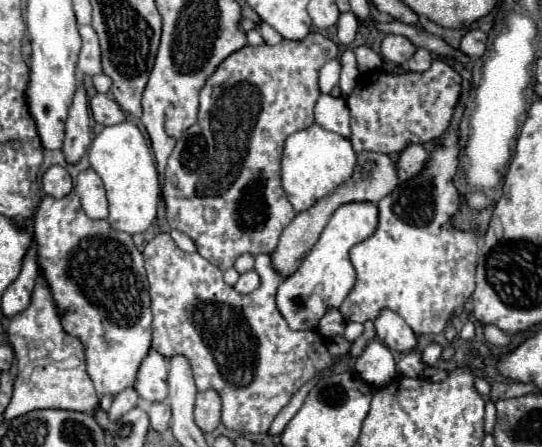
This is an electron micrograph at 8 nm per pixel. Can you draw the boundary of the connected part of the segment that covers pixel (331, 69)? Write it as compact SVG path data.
M337 58L323 64L323 68L319 70L319 88L323 94L329 94L333 86L337 86L339 74L341 74L341 62Z

